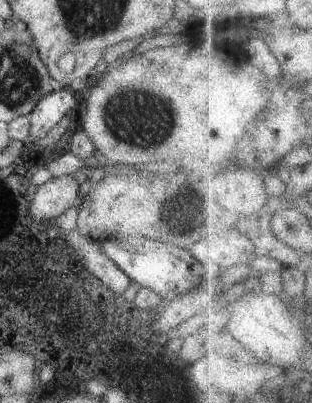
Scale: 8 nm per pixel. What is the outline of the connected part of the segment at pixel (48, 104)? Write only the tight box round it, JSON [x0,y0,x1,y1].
[24,87,79,145]

